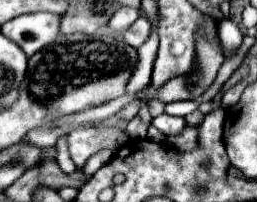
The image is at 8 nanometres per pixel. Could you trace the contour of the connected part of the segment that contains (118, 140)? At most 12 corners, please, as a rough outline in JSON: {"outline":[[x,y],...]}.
{"outline":[[80,127],[66,135],[82,167],[100,149],[118,149],[128,135],[116,127]]}

